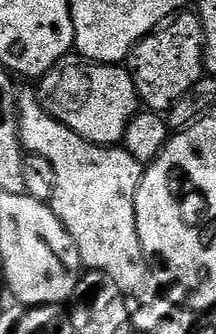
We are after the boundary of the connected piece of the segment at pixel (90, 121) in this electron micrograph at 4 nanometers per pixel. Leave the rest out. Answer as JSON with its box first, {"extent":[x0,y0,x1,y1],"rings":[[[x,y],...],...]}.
{"extent":[39,55,138,147],"rings":[[[69,55],[39,78],[41,107],[82,139],[95,145],[116,147],[123,142],[126,127],[138,112],[138,98],[127,68],[119,64],[102,65]]]}

